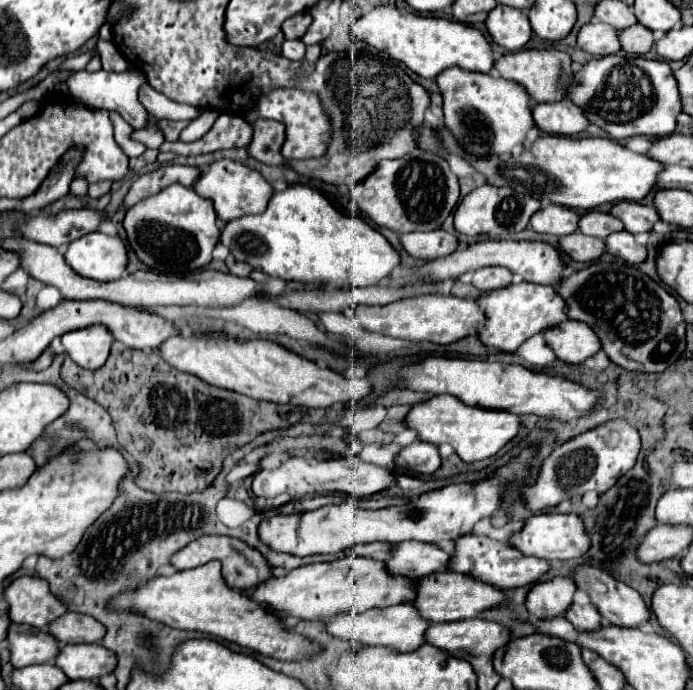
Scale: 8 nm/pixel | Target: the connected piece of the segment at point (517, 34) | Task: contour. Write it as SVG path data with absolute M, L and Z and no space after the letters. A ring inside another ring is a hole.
M497 5L489 13L485 25L491 39L507 51L519 51L531 39L531 25L527 15L507 5Z

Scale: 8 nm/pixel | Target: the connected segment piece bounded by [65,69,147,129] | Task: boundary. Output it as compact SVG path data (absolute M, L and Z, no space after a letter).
M81 69L81 71L75 71L71 77L67 77L65 85L67 85L67 89L69 89L69 93L71 93L73 99L81 99L89 107L115 111L133 129L141 129L147 123L147 111L145 111L145 107L137 99L137 91L139 91L139 87L141 87L143 81L145 79L141 77L141 73L129 73L129 71L109 73L109 71L103 71L103 69L91 73L87 69Z

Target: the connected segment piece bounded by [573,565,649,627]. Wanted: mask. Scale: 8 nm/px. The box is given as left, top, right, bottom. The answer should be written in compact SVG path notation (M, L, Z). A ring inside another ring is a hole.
M577 565L573 569L573 581L579 591L585 591L589 595L591 603L607 623L615 623L621 627L637 627L639 623L649 619L649 609L641 599L641 595L633 587L625 585L623 581L613 579L609 573L603 573L601 569L595 569L591 565Z

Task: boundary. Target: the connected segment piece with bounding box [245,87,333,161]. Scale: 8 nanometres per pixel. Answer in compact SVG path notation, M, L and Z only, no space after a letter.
M277 87L269 93L265 93L255 109L245 115L247 123L253 123L257 119L275 119L283 121L287 127L287 139L283 147L283 157L287 161L291 159L311 159L311 157L323 157L327 153L327 147L331 143L331 119L323 109L323 103L317 93L309 93L297 87Z

